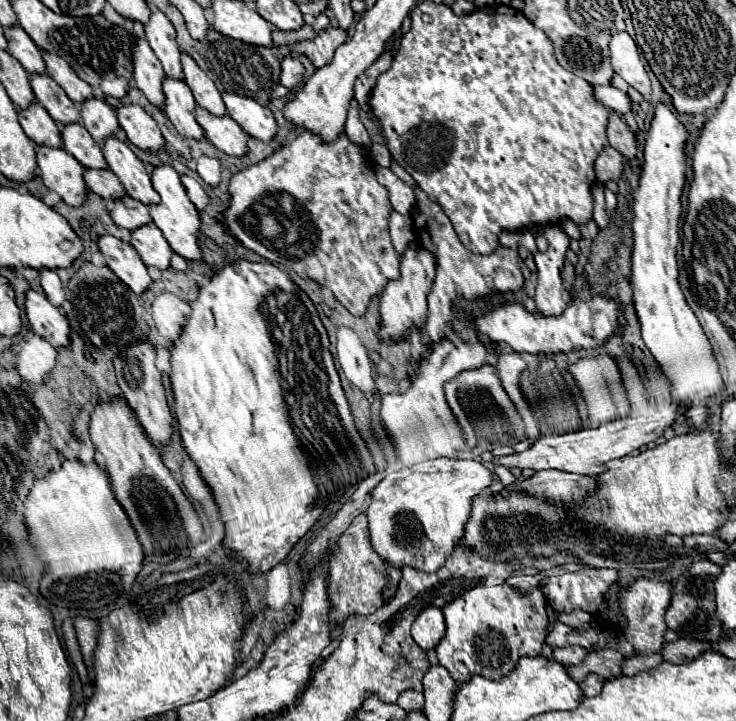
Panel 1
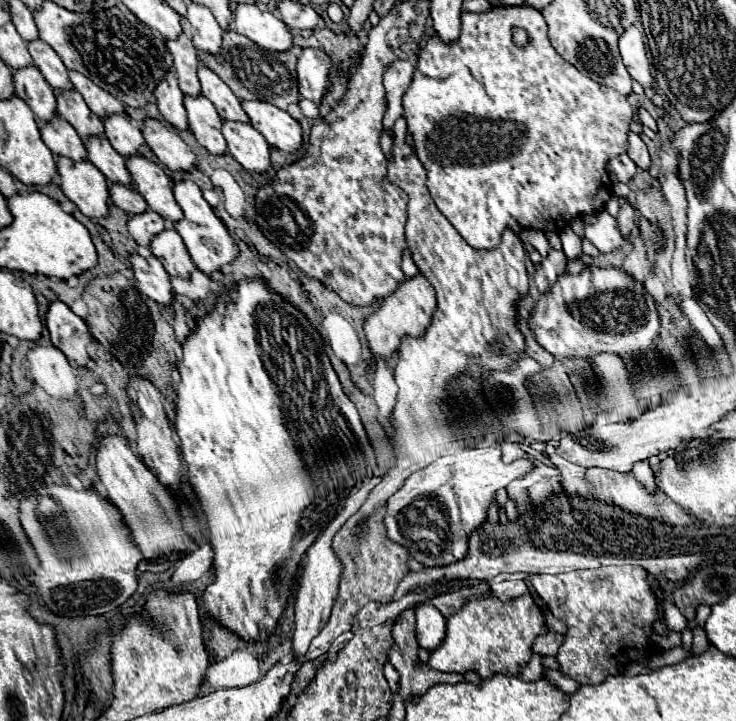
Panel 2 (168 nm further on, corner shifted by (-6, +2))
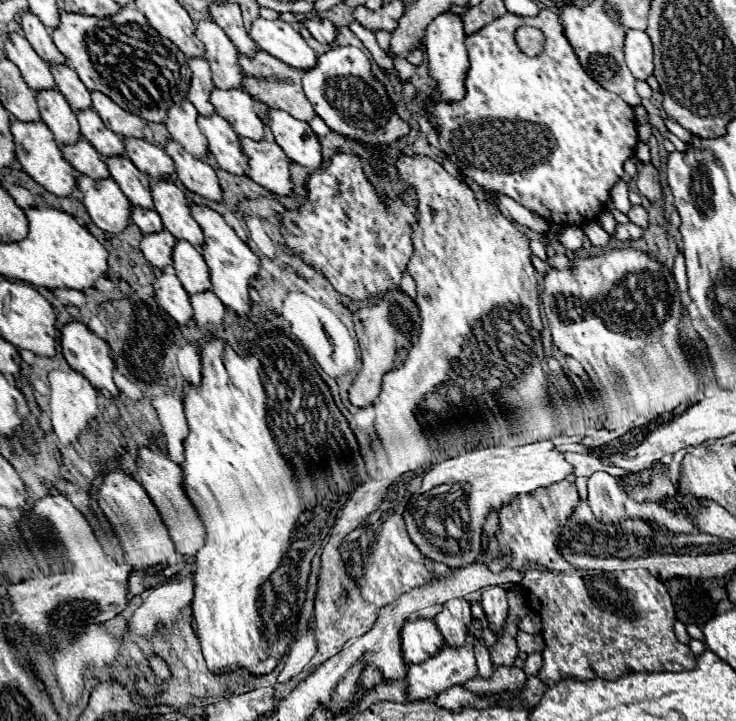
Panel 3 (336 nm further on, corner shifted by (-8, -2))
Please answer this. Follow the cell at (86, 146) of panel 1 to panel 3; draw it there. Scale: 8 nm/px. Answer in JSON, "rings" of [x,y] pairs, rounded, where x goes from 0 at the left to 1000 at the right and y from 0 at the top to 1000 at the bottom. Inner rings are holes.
{"rings":[[[158,216],[144,222],[149,244],[163,258],[163,264],[174,272],[179,286],[209,291],[207,269],[204,269],[204,250],[196,239],[190,239],[171,216]]]}

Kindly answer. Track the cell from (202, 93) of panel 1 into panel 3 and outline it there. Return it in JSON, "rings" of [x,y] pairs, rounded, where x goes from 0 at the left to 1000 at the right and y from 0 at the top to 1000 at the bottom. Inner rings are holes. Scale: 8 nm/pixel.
{"rings":[[[293,122],[285,139],[293,150],[293,158],[310,166],[326,191],[340,194],[359,191],[359,169],[351,164],[348,144],[337,128]]]}

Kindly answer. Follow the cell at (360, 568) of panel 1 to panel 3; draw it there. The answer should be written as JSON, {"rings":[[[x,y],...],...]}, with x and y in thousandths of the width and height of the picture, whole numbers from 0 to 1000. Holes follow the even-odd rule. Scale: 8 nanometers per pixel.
{"rings":[[[576,655],[533,660],[530,671],[511,669],[508,680],[500,682],[492,671],[467,699],[435,771],[438,788],[427,832],[427,882],[432,902],[418,926],[435,924],[462,904],[473,888],[497,879],[508,868],[519,840],[535,835],[549,821],[598,802],[598,796],[582,791],[579,771],[560,755],[549,727],[549,707],[557,688],[568,682],[573,660]],[[503,749],[508,757],[503,757]]]}

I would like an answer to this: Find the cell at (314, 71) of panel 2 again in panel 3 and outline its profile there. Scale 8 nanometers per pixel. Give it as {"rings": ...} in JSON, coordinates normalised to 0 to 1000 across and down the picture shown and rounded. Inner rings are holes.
{"rings":[[[457,64],[432,80],[429,94],[413,100],[413,128],[429,158],[467,191],[484,194],[505,208],[503,230],[511,241],[522,241],[522,211],[557,186],[557,169],[535,155],[522,117],[505,103],[505,89],[489,67]]]}

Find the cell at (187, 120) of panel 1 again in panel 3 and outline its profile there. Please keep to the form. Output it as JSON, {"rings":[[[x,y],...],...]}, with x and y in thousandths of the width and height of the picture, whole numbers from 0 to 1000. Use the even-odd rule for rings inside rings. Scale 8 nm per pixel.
{"rings":[[[296,158],[283,164],[269,161],[269,175],[283,191],[283,205],[293,216],[299,233],[318,244],[332,244],[337,239],[337,216],[332,216],[318,178]]]}

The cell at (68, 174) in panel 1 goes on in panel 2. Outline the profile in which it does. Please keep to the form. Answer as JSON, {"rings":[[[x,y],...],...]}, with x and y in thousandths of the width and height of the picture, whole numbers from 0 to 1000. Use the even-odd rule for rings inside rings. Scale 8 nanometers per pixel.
{"rings":[[[90,216],[79,219],[79,241],[84,266],[120,302],[147,297],[147,255],[141,241],[120,222],[101,225]]]}

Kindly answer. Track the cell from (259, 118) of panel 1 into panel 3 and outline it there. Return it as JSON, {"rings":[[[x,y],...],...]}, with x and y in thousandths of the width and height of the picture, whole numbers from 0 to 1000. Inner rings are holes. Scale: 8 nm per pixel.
{"rings":[[[364,153],[361,161],[367,166],[364,178],[375,191],[375,200],[397,225],[418,233],[438,230],[438,205],[418,169],[402,166],[383,153]]]}

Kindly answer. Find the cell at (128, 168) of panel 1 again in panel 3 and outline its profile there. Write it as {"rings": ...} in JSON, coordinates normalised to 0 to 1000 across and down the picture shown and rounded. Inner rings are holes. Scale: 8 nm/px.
{"rings":[[[217,250],[207,255],[207,275],[212,294],[217,297],[223,316],[239,330],[253,333],[261,341],[277,338],[277,325],[269,308],[258,297],[258,283],[250,266],[231,250]]]}

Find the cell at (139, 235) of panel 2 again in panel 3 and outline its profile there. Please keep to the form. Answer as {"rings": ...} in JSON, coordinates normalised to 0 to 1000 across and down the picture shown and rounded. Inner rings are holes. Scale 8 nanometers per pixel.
{"rings":[[[220,319],[215,325],[196,325],[190,336],[190,347],[209,372],[223,374],[226,369],[234,366],[236,338],[239,338],[239,330],[228,319]]]}

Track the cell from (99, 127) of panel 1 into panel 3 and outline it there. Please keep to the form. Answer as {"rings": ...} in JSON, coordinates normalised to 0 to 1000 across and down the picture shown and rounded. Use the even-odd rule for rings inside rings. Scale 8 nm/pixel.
{"rings":[[[177,191],[171,194],[171,216],[185,227],[188,236],[198,239],[209,250],[228,247],[239,239],[236,222],[212,200],[204,200],[198,194]]]}

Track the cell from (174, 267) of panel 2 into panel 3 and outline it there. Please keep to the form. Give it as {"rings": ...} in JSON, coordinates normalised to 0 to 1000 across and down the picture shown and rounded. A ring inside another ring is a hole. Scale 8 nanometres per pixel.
{"rings":[[[242,333],[236,341],[236,374],[255,408],[269,408],[288,402],[285,377],[277,363],[277,355],[250,333]]]}

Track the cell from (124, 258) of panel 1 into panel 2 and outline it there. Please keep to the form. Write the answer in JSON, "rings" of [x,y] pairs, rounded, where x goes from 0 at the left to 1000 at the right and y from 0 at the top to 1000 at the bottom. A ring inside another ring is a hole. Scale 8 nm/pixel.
{"rings":[[[177,352],[174,366],[182,377],[182,391],[193,408],[212,416],[215,422],[231,422],[236,413],[236,402],[231,397],[228,377],[217,366],[212,355],[193,358],[190,352]]]}

